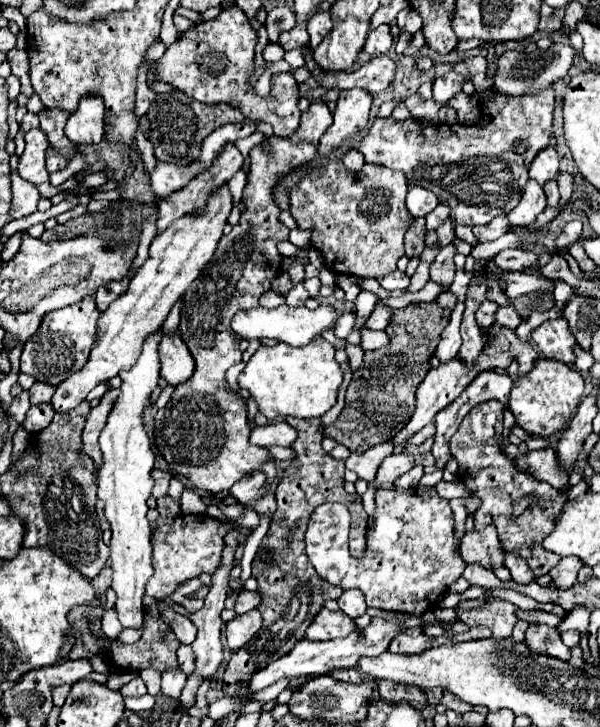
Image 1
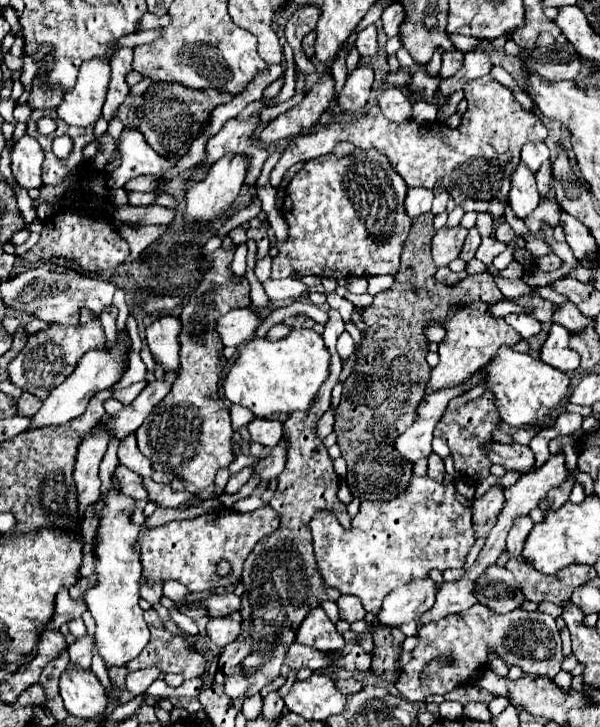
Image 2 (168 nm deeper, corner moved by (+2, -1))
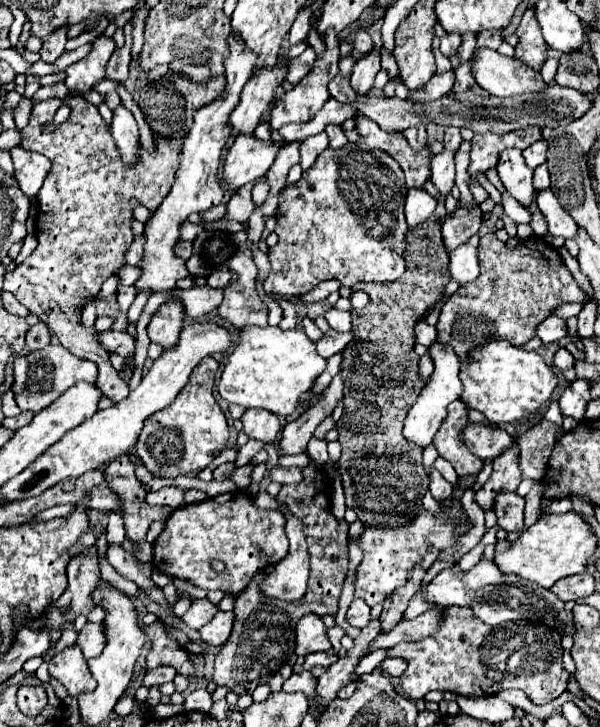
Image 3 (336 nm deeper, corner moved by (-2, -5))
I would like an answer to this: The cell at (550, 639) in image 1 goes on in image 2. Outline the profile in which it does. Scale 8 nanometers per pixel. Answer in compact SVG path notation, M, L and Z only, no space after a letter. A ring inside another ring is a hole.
M473 605L461 613L449 615L441 621L423 625L417 633L417 645L411 651L411 661L403 667L401 679L395 687L407 701L423 701L427 695L445 695L463 683L471 683L479 677L479 671L487 667L487 655L499 655L507 667L517 665L527 675L541 675L555 679L561 669L561 637L555 627L555 619L547 613L515 609L505 615L495 615L485 605ZM437 657L447 657L449 665L437 673L425 673L425 665Z

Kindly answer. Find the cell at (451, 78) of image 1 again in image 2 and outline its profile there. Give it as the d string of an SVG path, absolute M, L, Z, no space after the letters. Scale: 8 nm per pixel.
M445 51L443 53L443 67L439 71L439 77L441 79L447 79L451 77L459 67L463 65L463 51Z

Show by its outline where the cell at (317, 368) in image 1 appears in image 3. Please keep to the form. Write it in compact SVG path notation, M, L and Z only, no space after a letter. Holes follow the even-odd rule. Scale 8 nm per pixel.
M245 327L237 341L237 347L229 355L221 381L219 395L235 405L245 407L243 431L251 439L259 439L263 443L275 443L281 423L275 415L289 415L299 407L299 397L307 393L315 379L325 371L327 359L317 353L317 343L311 341L303 331L281 331L279 327ZM259 407L259 409L249 409ZM271 411L271 413L265 413Z

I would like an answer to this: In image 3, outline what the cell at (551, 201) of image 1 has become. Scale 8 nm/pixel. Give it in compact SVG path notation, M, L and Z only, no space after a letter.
M539 165L539 167L535 169L533 185L535 185L535 189L537 189L537 191L549 189L549 169L547 169L547 165Z

